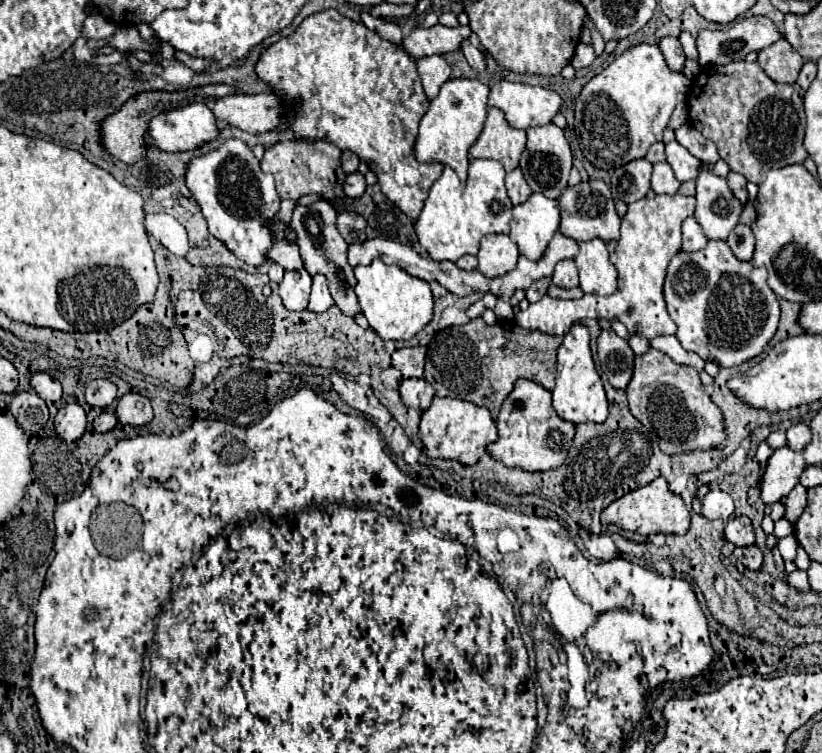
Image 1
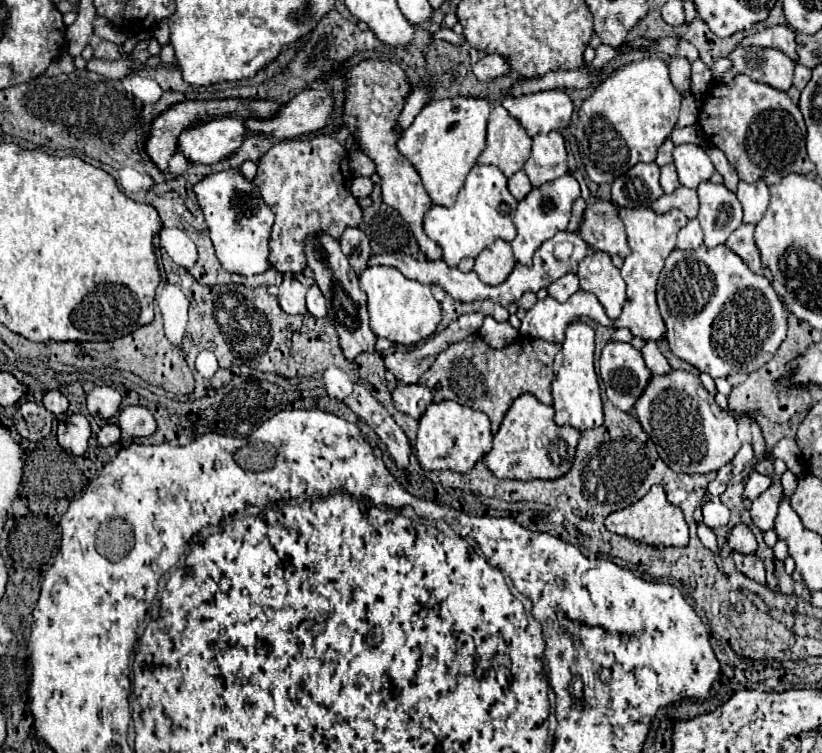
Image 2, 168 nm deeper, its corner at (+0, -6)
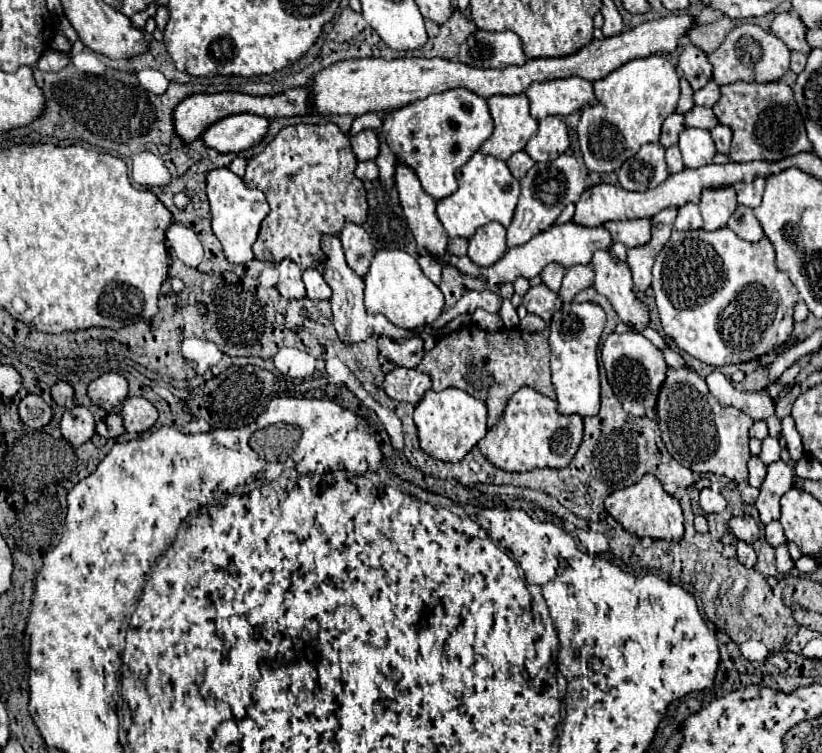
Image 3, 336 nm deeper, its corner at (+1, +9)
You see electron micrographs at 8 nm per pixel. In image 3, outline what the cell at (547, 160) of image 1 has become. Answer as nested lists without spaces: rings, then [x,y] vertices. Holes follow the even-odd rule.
[[[559,117],[539,121],[539,133],[529,139],[525,151],[533,161],[553,161],[569,147],[567,125]]]

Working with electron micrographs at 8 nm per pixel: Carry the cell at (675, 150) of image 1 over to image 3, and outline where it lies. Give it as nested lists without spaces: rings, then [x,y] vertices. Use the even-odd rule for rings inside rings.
[[[685,129],[679,135],[679,147],[683,153],[683,163],[689,169],[713,163],[713,157],[717,153],[711,133],[705,129]]]

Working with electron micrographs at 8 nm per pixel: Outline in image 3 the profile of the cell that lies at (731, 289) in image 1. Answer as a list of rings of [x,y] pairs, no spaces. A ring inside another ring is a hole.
[[[729,227],[717,231],[673,231],[655,259],[651,287],[665,335],[671,337],[679,349],[713,367],[753,361],[783,345],[793,331],[793,309],[799,301],[799,291],[789,281],[789,275],[777,269],[775,249],[767,237],[749,243]]]

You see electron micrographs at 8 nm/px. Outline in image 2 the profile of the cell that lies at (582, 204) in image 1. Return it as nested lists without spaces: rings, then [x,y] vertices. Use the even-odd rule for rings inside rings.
[[[594,200],[586,204],[578,234],[590,248],[602,250],[610,256],[618,254],[624,258],[630,252],[618,208],[610,200]]]

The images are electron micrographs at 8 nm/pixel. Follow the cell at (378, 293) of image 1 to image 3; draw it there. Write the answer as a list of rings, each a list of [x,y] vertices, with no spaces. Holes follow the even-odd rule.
[[[381,249],[375,253],[365,277],[365,307],[369,313],[383,313],[399,327],[415,329],[433,323],[443,313],[443,293],[423,275],[413,255],[401,249]]]

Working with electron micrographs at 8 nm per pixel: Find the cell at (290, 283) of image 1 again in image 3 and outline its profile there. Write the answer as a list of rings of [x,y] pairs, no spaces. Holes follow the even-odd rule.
[[[283,259],[277,263],[279,269],[279,283],[276,288],[287,299],[303,299],[305,297],[305,285],[301,279],[301,269],[291,259]]]

